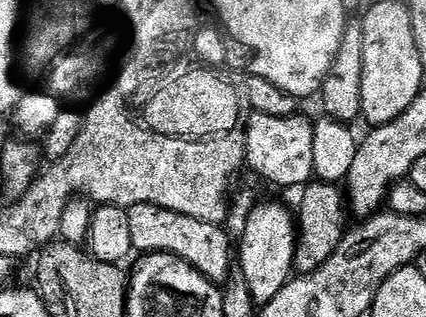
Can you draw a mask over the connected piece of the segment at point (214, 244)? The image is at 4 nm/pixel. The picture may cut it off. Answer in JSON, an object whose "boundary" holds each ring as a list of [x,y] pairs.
{"boundary":[[[137,204],[127,208],[126,213],[128,235],[132,237],[135,253],[167,252],[191,264],[200,274],[204,274],[204,278],[216,285],[221,285],[227,279],[226,274],[230,268],[232,270],[232,244],[230,248],[230,236],[223,225],[188,218],[188,214],[176,214],[151,204]]]}

